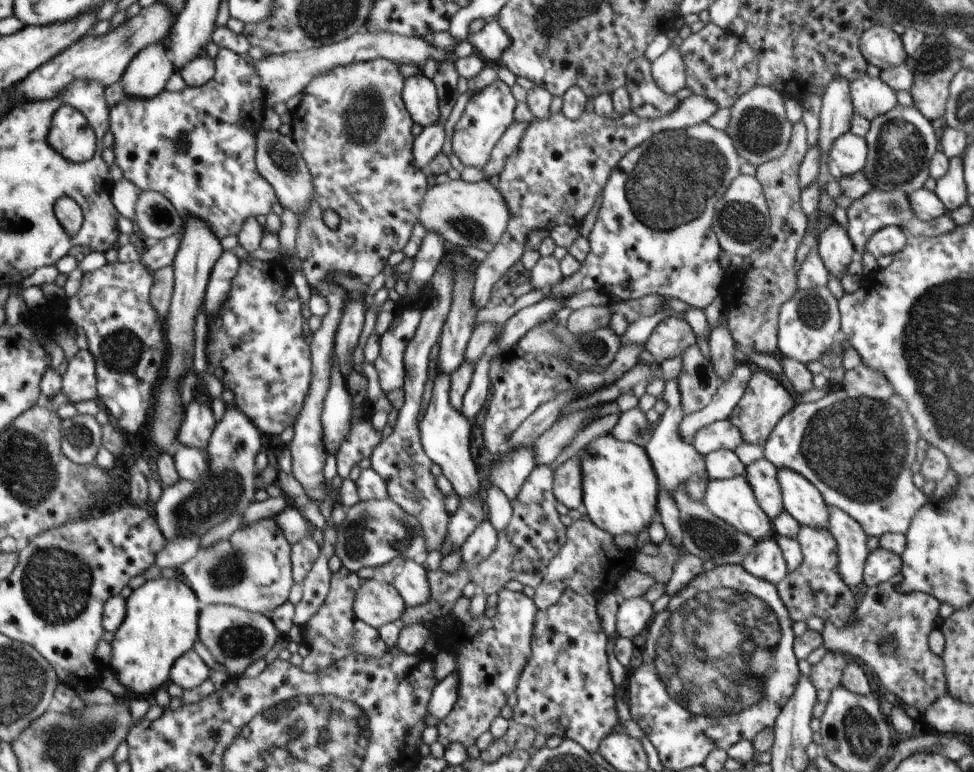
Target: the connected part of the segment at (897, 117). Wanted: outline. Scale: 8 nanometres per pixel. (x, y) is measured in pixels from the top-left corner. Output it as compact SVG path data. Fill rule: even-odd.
M897 103L892 110L870 121L871 125L865 136L868 156L862 171L871 180L872 190L890 190L893 186L909 195L924 186L930 176L926 144L916 127L910 123L924 120L926 117L918 109Z

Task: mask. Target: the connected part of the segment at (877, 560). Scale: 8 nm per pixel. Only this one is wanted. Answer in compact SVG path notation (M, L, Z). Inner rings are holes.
M878 547L866 559L863 582L868 587L882 584L900 574L902 565L901 555Z

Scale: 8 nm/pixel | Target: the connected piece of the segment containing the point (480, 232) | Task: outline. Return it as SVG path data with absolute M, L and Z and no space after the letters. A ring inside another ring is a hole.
M460 179L428 188L419 214L428 231L442 235L445 240L458 246L474 246L489 253L507 231L511 218L509 206L500 191L486 179L469 183Z

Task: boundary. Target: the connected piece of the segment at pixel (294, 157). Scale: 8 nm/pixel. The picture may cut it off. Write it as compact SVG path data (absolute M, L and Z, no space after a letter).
M266 130L259 132L259 150L256 151L256 164L259 172L272 185L278 202L283 208L292 209L301 218L301 214L308 208L313 198L313 182L303 156L291 136L283 135L279 130Z

